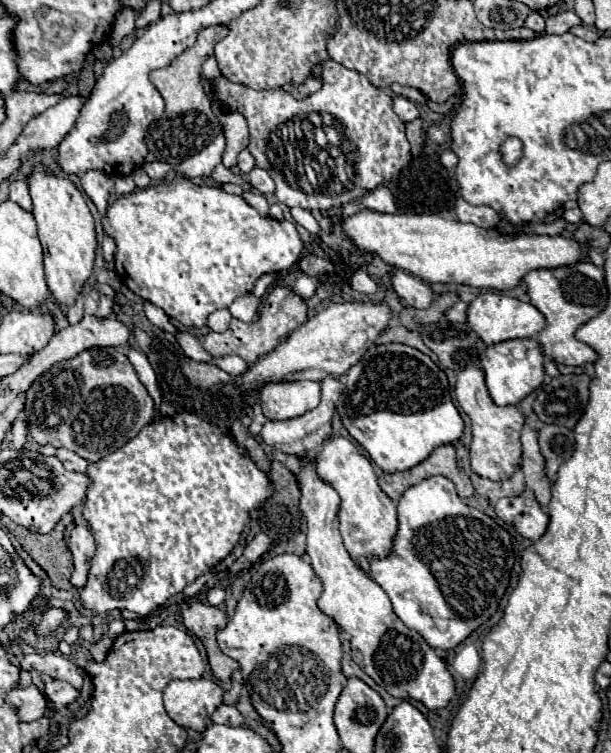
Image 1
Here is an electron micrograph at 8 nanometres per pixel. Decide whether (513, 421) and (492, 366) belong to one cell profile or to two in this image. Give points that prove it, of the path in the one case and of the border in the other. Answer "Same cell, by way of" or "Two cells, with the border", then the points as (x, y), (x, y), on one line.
Two cells, with the border (480, 366), (484, 372), (485, 384), (487, 385), (491, 400), (500, 407), (516, 405)

